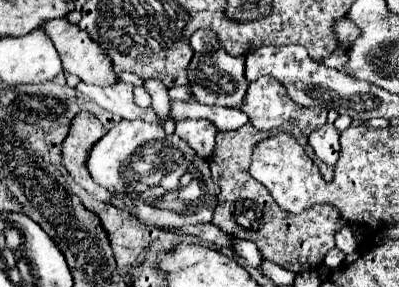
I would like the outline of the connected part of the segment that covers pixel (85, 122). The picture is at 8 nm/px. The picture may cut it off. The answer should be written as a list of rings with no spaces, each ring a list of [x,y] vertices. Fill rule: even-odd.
[[[80,112],[78,116],[74,116],[74,124],[70,124],[70,132],[62,142],[62,164],[70,172],[74,182],[80,184],[88,194],[92,194],[100,202],[110,202],[112,194],[106,188],[94,184],[94,180],[90,178],[84,166],[88,150],[102,136],[104,136],[104,128],[94,114]]]

